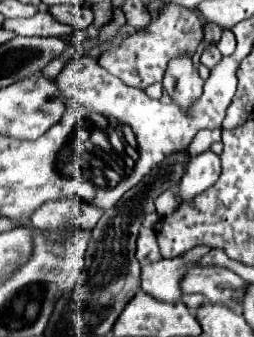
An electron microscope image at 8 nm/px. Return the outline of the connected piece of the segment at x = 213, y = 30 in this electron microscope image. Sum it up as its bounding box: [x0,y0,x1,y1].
[192,23,222,66]

